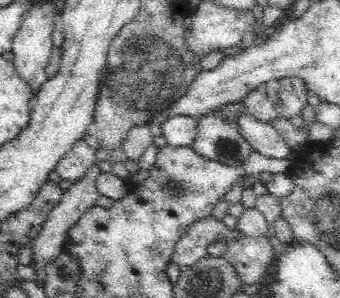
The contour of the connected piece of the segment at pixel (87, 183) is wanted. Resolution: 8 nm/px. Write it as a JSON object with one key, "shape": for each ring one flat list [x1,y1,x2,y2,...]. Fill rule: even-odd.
{"shape":[[92,166,77,182,73,183,67,190,64,191,60,203,50,211,46,221,42,225,42,229,33,241,33,262,36,264,36,269,41,273,44,278,43,270,41,269,47,262,55,259,67,244,68,231,78,221,82,213,89,207,96,206,98,201,98,190,96,190,96,177,100,172,99,168]]}

